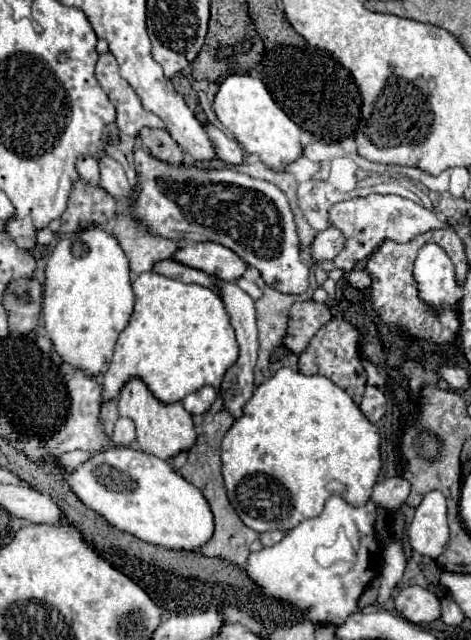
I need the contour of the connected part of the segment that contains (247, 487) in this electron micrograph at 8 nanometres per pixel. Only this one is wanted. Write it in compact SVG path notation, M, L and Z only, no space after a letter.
M279 369L271 379L263 381L253 397L245 403L243 407L243 415L239 419L235 419L235 423L229 427L229 431L225 433L223 437L223 443L221 443L221 473L223 473L223 479L225 479L225 487L227 487L227 497L229 497L229 503L233 505L233 509L237 511L239 519L253 531L257 533L265 533L265 531L273 531L273 529L281 529L281 531L291 531L293 527L297 527L301 521L309 519L309 517L317 517L321 515L321 509L323 509L323 503L329 495L339 495L343 497L345 501L349 501L351 505L363 505L365 501L369 501L371 497L371 489L373 485L377 483L377 475L379 475L379 469L381 469L381 455L379 455L379 431L373 423L369 423L363 413L359 411L359 407L353 403L353 399L341 389L337 387L331 379L327 377L321 377L321 375L313 375L313 377L307 377L299 371L291 371L291 369Z

